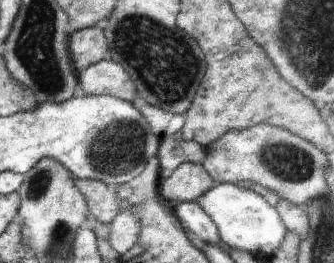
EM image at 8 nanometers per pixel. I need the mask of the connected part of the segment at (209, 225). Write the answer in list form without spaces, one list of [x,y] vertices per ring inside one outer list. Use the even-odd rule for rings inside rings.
[[[197,201],[177,202],[174,203],[174,207],[178,219],[186,230],[195,233],[205,243],[222,245],[217,225]]]

